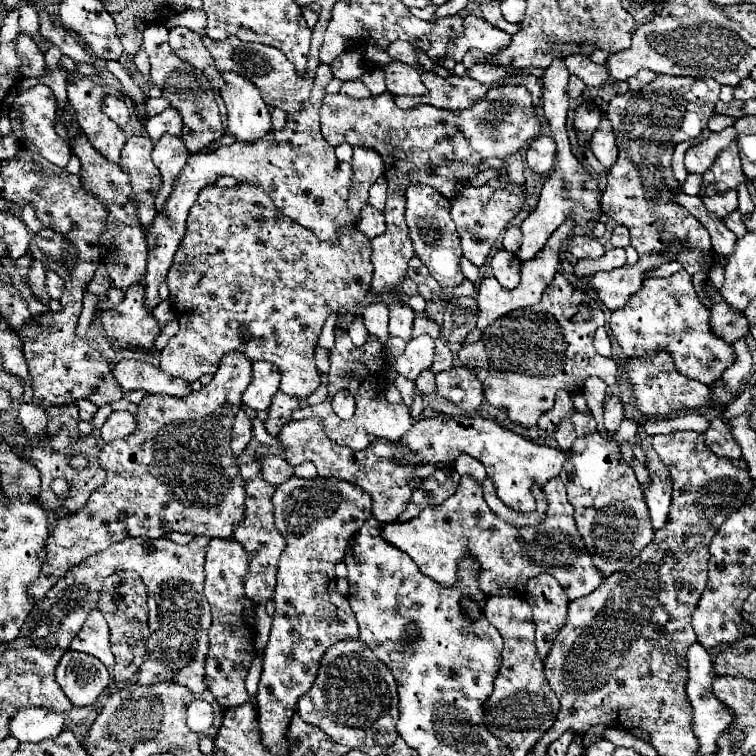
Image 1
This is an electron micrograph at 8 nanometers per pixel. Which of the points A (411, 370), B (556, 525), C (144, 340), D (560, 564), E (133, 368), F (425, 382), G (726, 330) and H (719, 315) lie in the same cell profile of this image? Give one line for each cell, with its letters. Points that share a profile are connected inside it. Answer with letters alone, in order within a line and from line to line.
A
B D
C
E
F
G H

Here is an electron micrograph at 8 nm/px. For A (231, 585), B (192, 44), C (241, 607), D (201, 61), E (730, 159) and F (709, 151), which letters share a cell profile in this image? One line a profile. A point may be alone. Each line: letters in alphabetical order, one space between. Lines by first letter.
A C
B D
E
F

